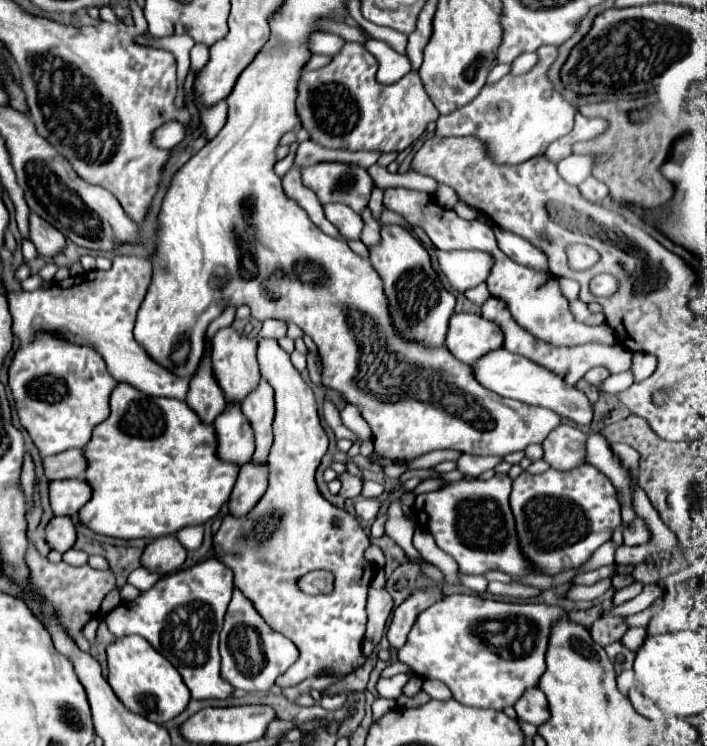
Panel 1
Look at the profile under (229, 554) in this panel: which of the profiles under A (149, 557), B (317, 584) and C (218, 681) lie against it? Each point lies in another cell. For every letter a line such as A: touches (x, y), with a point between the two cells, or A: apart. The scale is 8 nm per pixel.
A: apart
B: touches (316, 594)
C: touches (227, 566)

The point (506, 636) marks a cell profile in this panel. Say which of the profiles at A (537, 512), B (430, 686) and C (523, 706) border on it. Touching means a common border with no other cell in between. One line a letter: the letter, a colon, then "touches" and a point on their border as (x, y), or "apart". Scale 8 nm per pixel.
A: apart
B: touches (441, 682)
C: touches (523, 694)

